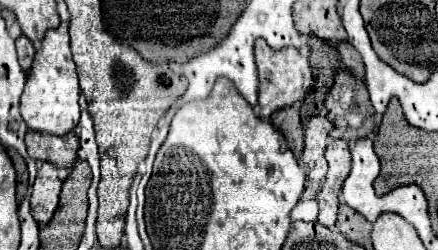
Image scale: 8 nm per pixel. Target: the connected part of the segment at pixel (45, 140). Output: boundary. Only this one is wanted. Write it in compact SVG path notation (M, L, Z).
M26 132L26 146L28 156L34 160L52 162L56 166L72 166L76 160L76 152L80 148L78 136L74 132L68 132L64 136L52 136L52 134L38 134L38 132Z

